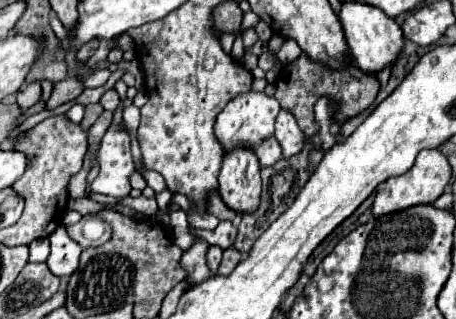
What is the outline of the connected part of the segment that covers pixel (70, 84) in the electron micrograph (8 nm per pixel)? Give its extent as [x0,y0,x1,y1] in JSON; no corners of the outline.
[47,76,83,110]

